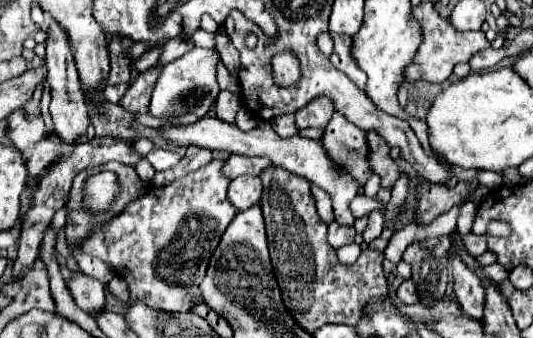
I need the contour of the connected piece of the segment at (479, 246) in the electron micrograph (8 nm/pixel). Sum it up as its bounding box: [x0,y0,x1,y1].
[463,232,487,256]

